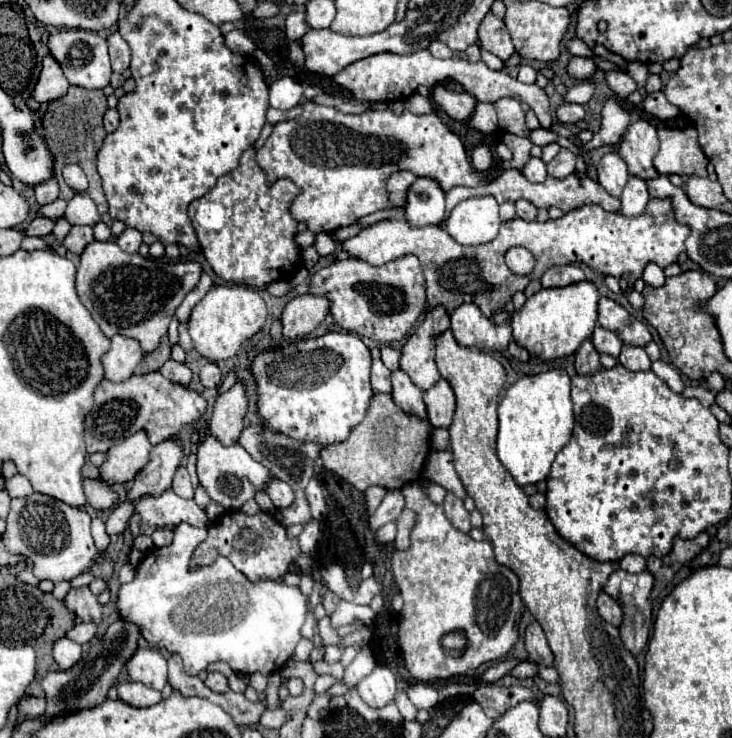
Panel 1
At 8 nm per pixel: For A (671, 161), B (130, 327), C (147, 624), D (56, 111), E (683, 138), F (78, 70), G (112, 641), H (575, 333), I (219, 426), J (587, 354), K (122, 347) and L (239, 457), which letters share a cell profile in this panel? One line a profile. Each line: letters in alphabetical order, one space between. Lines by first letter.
A E
B
C
D
F
G
H
I
J
K
L

